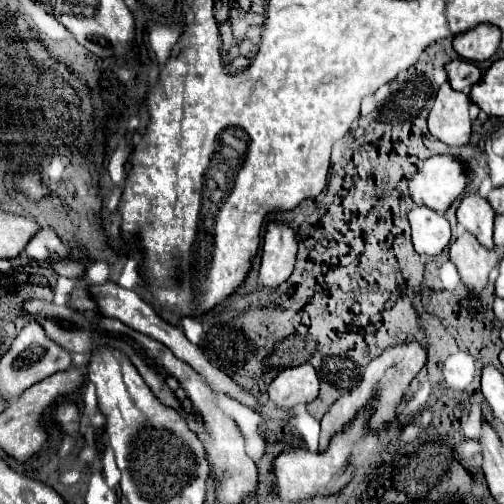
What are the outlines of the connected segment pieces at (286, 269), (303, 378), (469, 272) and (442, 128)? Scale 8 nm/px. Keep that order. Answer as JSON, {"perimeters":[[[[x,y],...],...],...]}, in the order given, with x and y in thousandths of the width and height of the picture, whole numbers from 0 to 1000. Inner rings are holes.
{"perimeters":[[[[538,442],[530,450],[522,498],[518,498],[518,534],[514,558],[522,573],[550,573],[565,562],[581,538],[589,506],[585,458],[569,442]]],[[[601,720],[593,728],[577,728],[558,736],[538,760],[534,760],[534,792],[562,808],[581,812],[597,800],[617,800],[633,780],[633,752],[621,732],[621,724]]],[[[919,462],[895,482],[891,506],[907,526],[919,562],[942,585],[966,565],[966,546],[990,518],[990,506],[978,494],[962,494],[946,474],[935,470],[935,462]]],[[[879,165],[847,236],[855,268],[899,292],[927,288],[935,268],[931,204],[931,188],[919,181],[899,181],[895,169]]]]}

